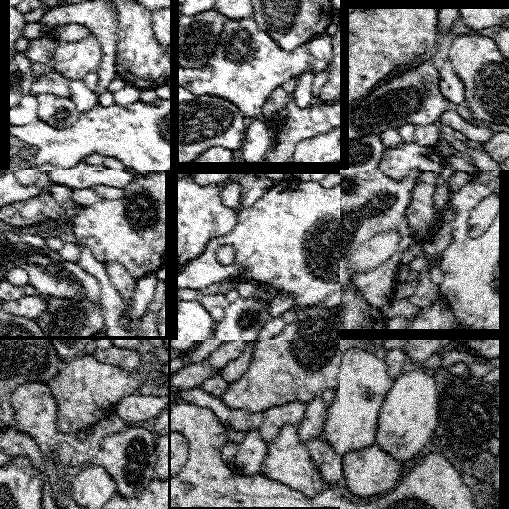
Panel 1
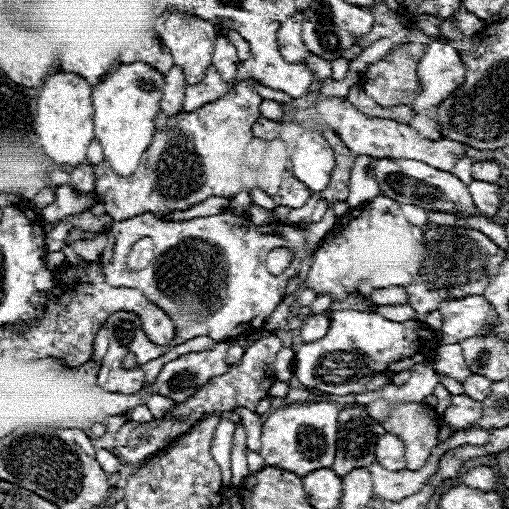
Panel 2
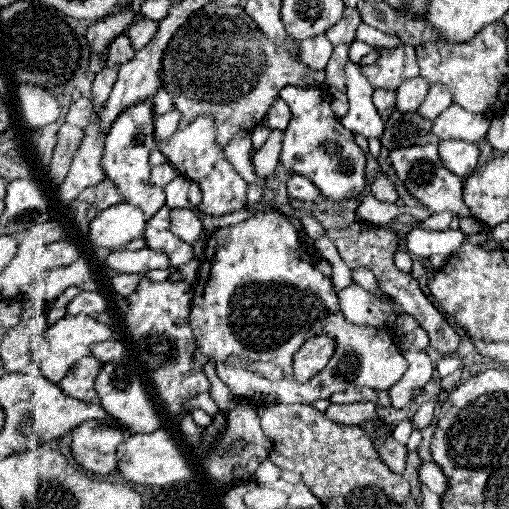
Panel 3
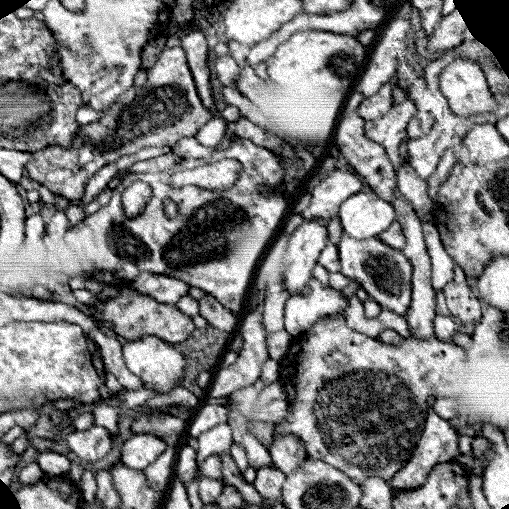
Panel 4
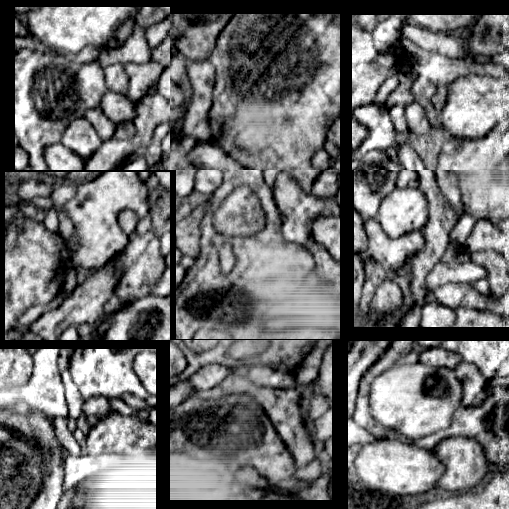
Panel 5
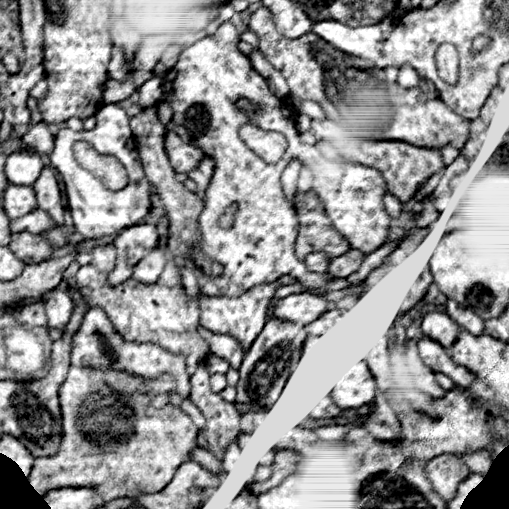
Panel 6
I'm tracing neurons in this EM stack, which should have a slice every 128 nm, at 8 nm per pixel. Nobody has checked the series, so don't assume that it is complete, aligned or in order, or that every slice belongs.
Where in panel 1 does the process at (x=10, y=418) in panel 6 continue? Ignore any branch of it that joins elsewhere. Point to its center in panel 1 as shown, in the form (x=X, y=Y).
(x=61, y=113)

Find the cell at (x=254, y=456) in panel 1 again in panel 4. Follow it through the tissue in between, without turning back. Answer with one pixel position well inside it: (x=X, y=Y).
(x=378, y=104)

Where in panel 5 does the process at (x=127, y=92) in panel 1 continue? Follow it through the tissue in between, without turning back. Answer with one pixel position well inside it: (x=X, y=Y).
(x=93, y=210)

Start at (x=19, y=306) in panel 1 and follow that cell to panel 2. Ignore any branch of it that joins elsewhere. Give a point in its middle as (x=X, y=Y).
(x=377, y=138)

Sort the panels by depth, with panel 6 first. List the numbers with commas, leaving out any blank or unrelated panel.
6, 5, 4, 3, 2, 1

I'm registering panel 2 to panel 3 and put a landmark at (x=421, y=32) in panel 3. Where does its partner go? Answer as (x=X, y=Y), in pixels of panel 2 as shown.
(x=450, y=462)

